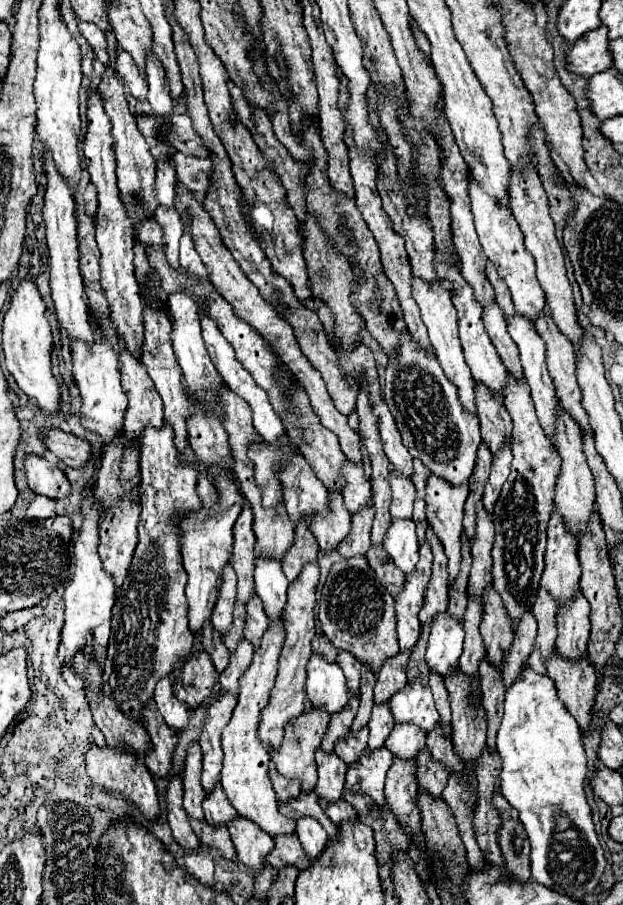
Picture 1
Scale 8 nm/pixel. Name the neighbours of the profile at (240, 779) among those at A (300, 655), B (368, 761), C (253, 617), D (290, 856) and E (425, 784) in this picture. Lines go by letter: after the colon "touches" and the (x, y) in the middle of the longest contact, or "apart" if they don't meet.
A: touches (270, 690)
B: apart
C: touches (263, 635)
D: touches (284, 835)
E: apart

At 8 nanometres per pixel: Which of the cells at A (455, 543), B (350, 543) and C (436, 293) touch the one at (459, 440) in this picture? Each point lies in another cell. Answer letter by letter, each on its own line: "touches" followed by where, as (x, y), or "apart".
A: touches (449, 483)
B: apart
C: touches (454, 387)

